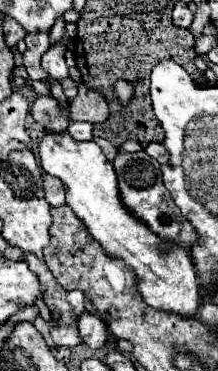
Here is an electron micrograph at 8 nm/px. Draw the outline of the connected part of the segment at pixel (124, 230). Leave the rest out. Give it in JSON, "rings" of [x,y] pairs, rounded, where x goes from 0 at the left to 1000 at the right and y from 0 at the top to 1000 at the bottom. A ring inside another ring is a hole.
{"rings":[[[211,356],[211,367],[174,383],[174,426],[211,469],[284,485],[303,507],[303,550],[385,598],[413,631],[468,658],[486,679],[578,706],[615,728],[661,814],[725,836],[890,852],[917,814],[917,787],[872,685],[835,668],[780,668],[780,679],[761,679],[761,652],[569,561],[532,496],[532,464],[459,394],[431,383],[358,383],[312,356]]]}

